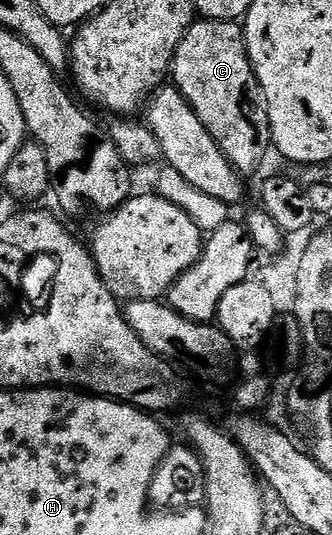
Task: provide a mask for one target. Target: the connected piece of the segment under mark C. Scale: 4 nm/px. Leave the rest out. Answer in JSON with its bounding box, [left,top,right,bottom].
[170,22,272,173]

